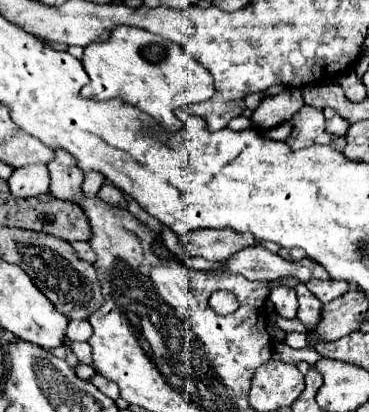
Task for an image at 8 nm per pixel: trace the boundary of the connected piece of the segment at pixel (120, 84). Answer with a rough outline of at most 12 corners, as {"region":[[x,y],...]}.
{"region":[[138,27],[84,47],[82,97],[122,99],[180,131],[214,93],[178,43]]}

